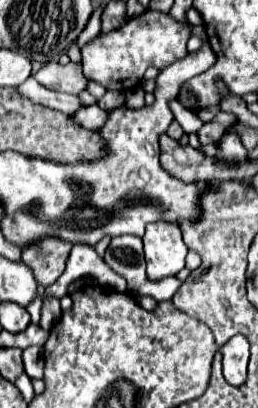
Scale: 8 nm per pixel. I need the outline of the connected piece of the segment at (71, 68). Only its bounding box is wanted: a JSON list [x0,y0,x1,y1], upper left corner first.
[34,61,86,95]

